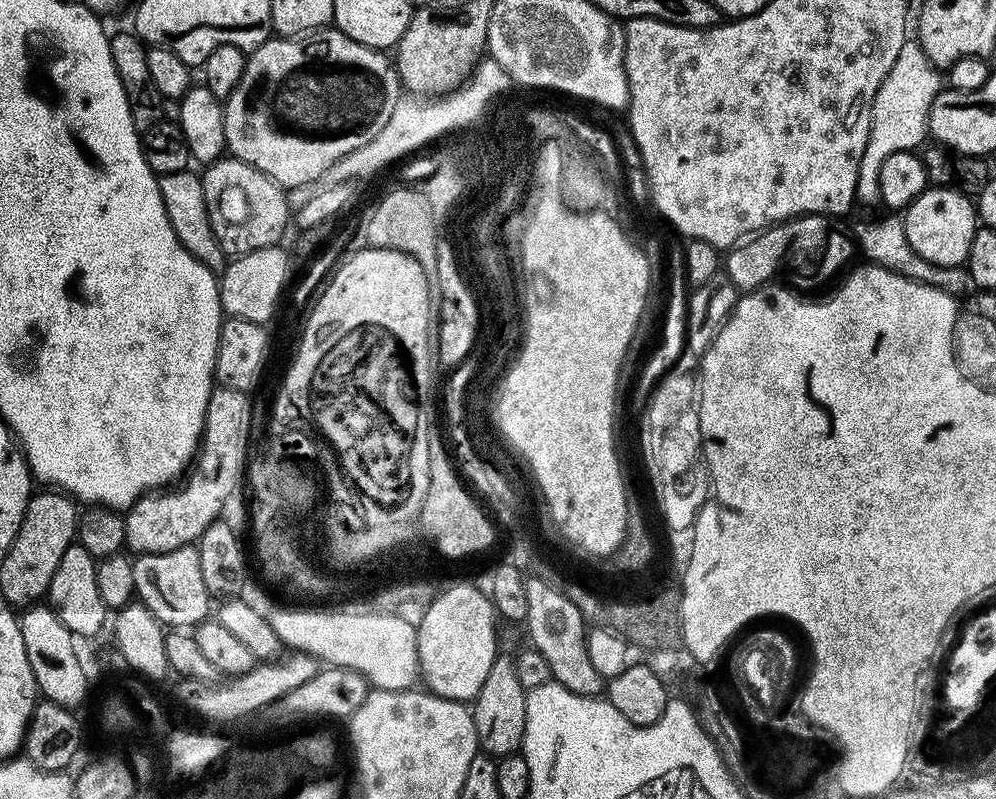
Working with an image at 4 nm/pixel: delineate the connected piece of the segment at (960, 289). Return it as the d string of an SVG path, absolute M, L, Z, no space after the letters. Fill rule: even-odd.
M896 214L884 215L888 216L882 217L881 220L868 220L865 224L860 224L854 228L855 243L862 256L864 252L865 258L868 259L865 261L882 268L888 268L900 276L905 276L908 280L918 281L919 284L929 284L935 288L940 288L943 292L950 293L954 298L960 298L960 295L963 297L969 291L969 289L967 290L970 288L967 267L951 268L950 266L938 266L926 262L926 258L922 258L914 250L914 246L910 246L910 242L906 238L903 219Z

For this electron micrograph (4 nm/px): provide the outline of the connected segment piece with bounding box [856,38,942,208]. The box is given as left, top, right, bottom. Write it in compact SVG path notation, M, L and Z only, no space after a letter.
M910 38L902 46L894 66L890 66L890 74L886 74L874 98L870 138L866 142L866 150L862 150L862 162L858 166L857 205L865 204L866 207L872 208L880 204L878 174L882 170L882 162L886 162L890 154L911 152L925 143L924 136L926 140L929 135L928 115L936 95L941 90L941 69L935 68L928 55L922 50L920 43Z

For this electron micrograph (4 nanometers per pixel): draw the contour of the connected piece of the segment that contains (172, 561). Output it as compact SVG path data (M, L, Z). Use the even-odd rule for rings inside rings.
M195 546L170 550L166 554L137 555L132 560L134 586L139 603L144 604L165 626L189 624L195 626L209 619L210 593L202 579L202 565Z

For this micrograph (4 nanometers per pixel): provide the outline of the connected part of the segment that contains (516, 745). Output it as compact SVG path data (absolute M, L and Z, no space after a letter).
M497 655L494 666L490 666L490 674L486 674L486 682L482 682L482 690L478 690L476 699L470 704L476 742L487 755L499 758L521 751L526 730L527 701L528 692L522 682L518 682L515 659L511 655Z

